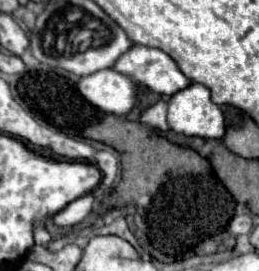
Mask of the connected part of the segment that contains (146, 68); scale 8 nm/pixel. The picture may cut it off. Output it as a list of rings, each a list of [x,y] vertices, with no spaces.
[[[134,45],[118,59],[114,69],[130,75],[148,91],[156,91],[160,95],[174,95],[192,85],[168,53],[152,47]]]

